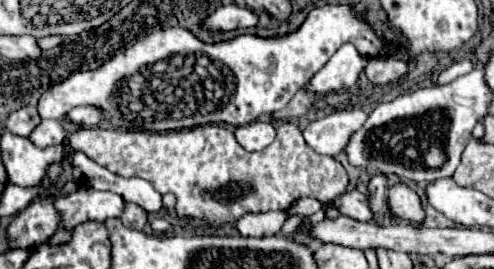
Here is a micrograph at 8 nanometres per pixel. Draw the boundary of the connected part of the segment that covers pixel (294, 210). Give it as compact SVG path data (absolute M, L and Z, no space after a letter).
M303 197L299 201L295 201L289 209L291 215L313 215L321 209L321 203L317 199L309 199L309 197Z

